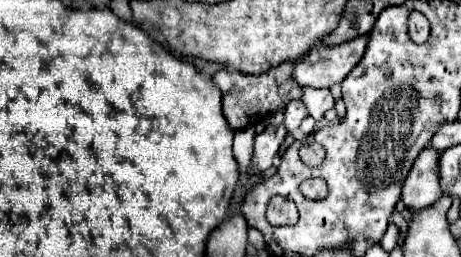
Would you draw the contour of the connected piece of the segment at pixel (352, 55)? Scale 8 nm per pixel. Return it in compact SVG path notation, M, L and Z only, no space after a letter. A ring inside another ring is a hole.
M361 35L337 47L315 45L305 57L295 63L293 79L299 85L309 87L331 87L341 83L351 69L361 61L369 37Z

